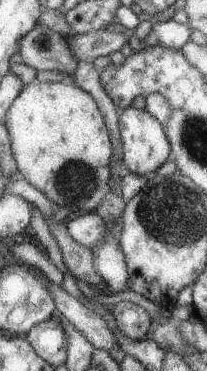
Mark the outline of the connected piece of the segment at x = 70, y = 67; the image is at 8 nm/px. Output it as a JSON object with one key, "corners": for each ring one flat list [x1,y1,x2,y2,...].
{"corners":[[37,25,22,37,20,52,23,62,38,72,55,70,66,74,70,82,75,83,74,73,79,60,73,57,65,37,60,33]]}

